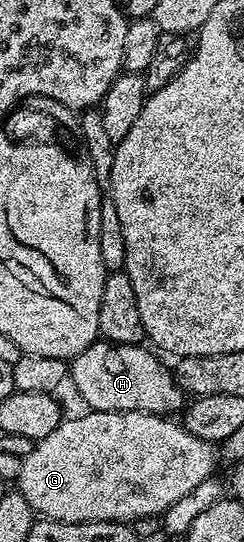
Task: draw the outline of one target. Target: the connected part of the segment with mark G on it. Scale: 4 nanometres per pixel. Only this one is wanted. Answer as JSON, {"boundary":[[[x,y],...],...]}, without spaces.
{"boundary":[[[89,410],[78,418],[66,417],[57,427],[55,432],[43,436],[34,445],[33,451],[27,457],[21,459],[21,471],[17,477],[16,489],[31,504],[34,515],[51,522],[66,522],[67,524],[79,524],[80,522],[124,522],[133,523],[137,518],[156,514],[163,515],[165,510],[171,508],[177,500],[182,499],[187,493],[194,491],[203,480],[214,477],[213,468],[219,463],[219,450],[214,443],[207,440],[199,440],[199,436],[191,436],[180,421],[170,420],[159,414],[144,414],[142,410],[124,410],[123,412],[103,412],[102,410]]]}

